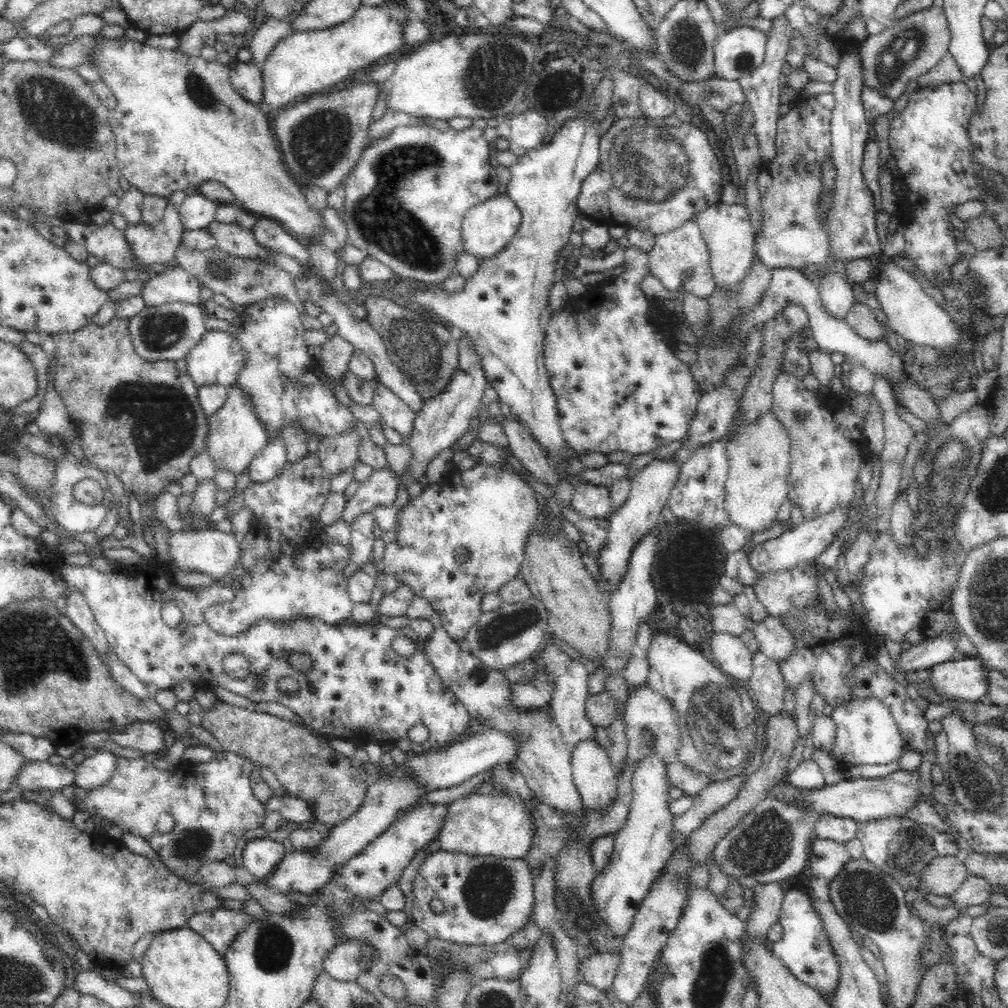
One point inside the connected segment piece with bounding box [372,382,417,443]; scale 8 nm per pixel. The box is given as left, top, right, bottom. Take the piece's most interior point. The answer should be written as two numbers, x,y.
397,415

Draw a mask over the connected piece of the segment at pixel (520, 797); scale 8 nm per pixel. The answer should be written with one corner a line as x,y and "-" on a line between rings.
510,763
497,764
490,769
491,778
487,782
505,786
485,795
476,791
450,802
443,820
437,840
442,850
453,853
466,853
474,856
496,856
498,858
524,859
532,840
534,840
534,821
528,802
533,798
533,792
524,775

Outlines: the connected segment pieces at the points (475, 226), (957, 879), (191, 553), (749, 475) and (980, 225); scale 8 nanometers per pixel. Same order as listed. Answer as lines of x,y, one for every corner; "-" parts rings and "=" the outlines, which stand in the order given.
504,190
494,198
468,209
462,222
462,241
464,250
476,256
479,260
489,259
499,253
508,241
516,234
522,218
521,210
=
950,855
934,858
919,874
926,889
938,897
954,894
968,876
964,860
=
189,528
189,530
168,531
166,536
171,554
171,559
167,563
170,568
179,566
188,571
204,572
216,581
229,575
236,566
240,565
240,539
232,532
226,534
214,529
192,531
=
740,404
724,436
727,438
729,467
724,498
726,513
728,520
736,523
745,532
759,533
768,530
774,524
782,502
787,499
791,458
790,436
772,410
750,425
736,425
738,412
=
982,214
967,221
966,240
972,242
977,251
1002,246
1002,231
992,216

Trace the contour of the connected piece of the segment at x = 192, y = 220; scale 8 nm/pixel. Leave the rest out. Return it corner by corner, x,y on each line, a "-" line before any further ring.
192,194
180,205
179,217
184,230
206,228
215,220
218,203
204,197
202,194

